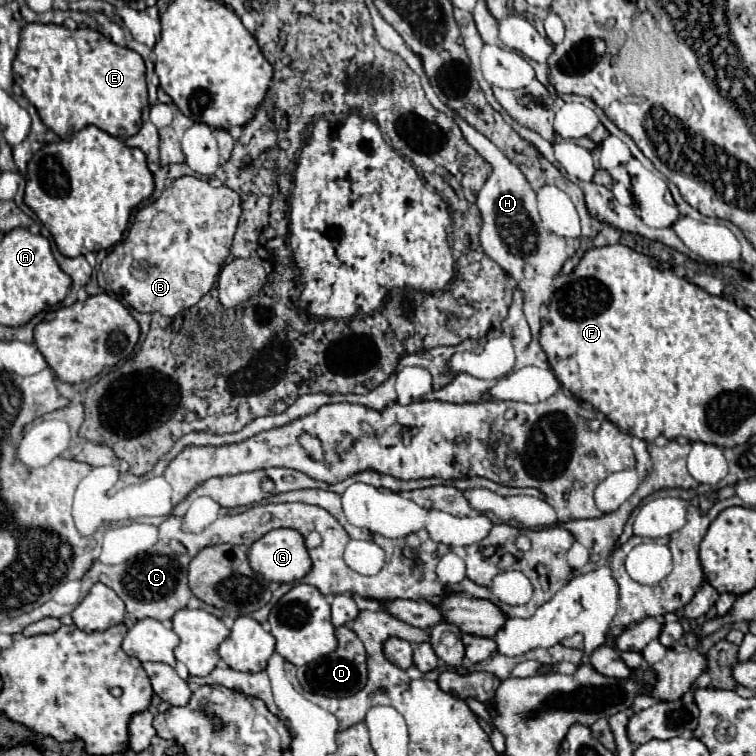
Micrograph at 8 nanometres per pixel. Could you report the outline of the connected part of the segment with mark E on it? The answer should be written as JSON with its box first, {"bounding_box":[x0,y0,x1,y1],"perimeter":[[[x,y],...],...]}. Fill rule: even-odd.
{"bounding_box":[14,25,148,141],"perimeter":[[[26,25],[14,59],[14,81],[36,107],[44,125],[64,141],[88,125],[118,139],[128,139],[140,131],[142,107],[148,101],[144,61],[136,51],[114,45],[94,29],[70,31],[64,25]]]}

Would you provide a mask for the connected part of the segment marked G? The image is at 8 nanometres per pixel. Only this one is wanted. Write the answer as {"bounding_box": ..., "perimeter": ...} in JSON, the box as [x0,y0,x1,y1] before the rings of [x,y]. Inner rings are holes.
{"bounding_box":[248,529,310,583],"perimeter":[[[272,529],[248,549],[250,567],[274,583],[302,579],[310,571],[304,537],[294,529]]]}

